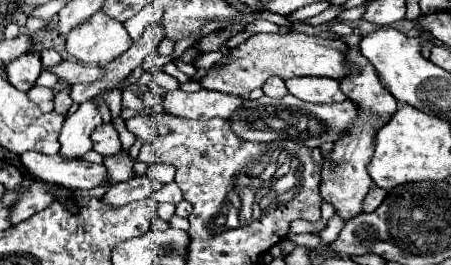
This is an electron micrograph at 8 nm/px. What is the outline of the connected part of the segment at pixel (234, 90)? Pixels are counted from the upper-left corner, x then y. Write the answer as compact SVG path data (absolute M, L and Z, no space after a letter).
M256 33L244 43L240 43L236 49L228 51L228 63L214 65L198 83L202 89L230 93L238 97L248 97L252 89L262 87L262 83L268 77L280 77L280 79L292 79L292 77L304 77L304 75L318 75L318 77L332 77L340 79L346 77L346 57L344 57L346 43L332 41L332 39L320 39L314 35L302 35L302 33Z

